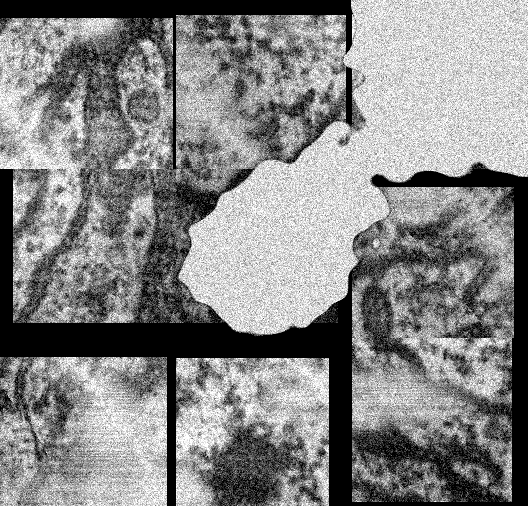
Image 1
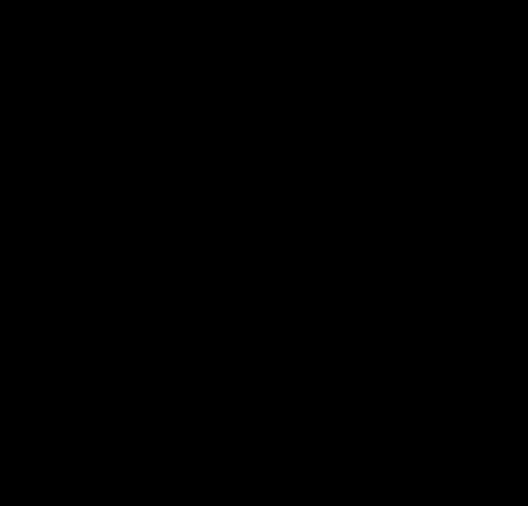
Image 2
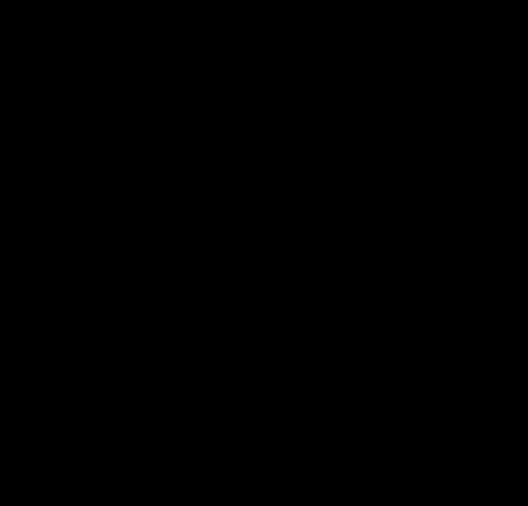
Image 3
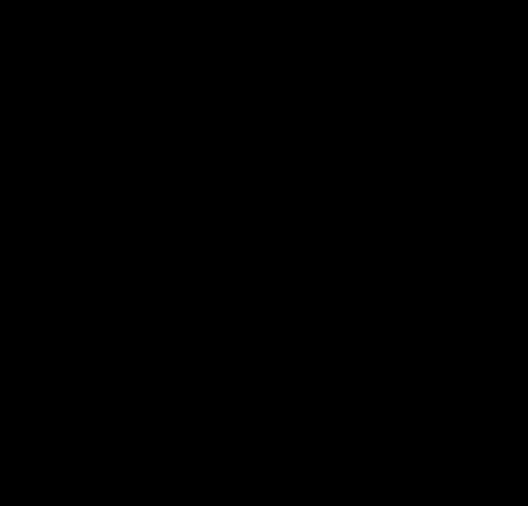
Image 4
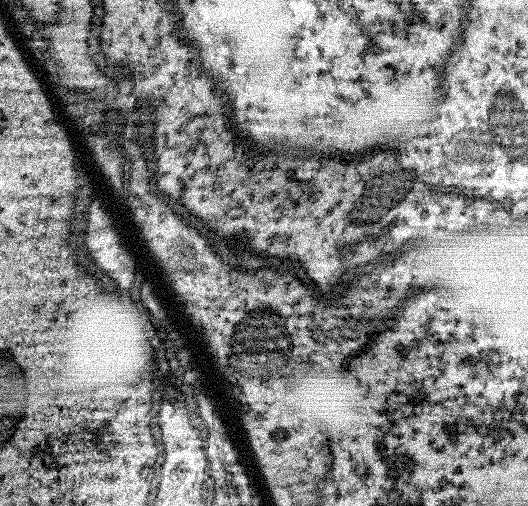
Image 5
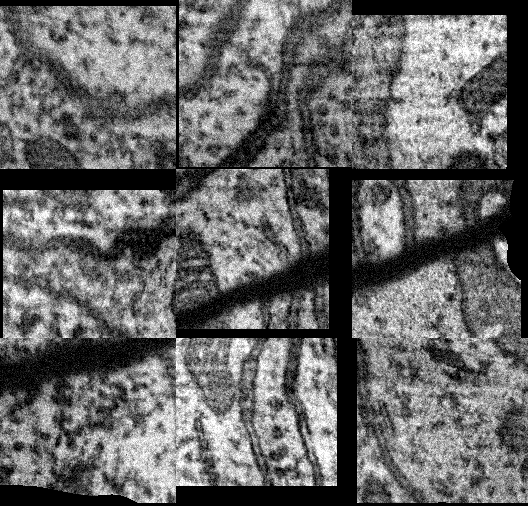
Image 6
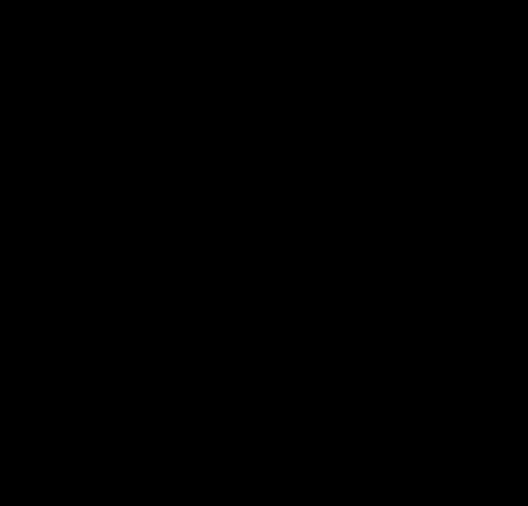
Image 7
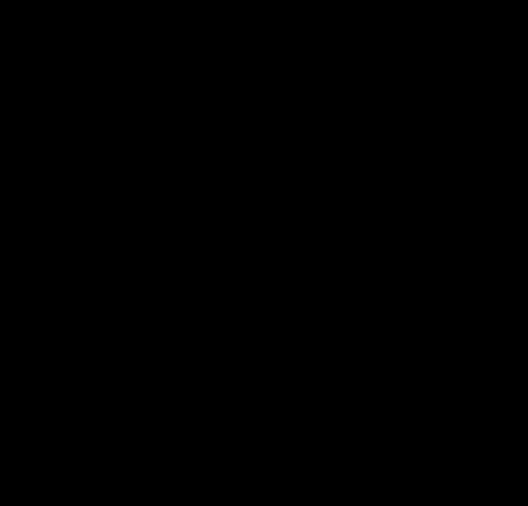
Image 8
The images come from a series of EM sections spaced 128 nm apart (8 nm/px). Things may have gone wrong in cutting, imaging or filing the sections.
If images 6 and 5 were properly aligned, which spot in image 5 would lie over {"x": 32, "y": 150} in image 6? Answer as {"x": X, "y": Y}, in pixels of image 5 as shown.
{"x": 426, "y": 164}

